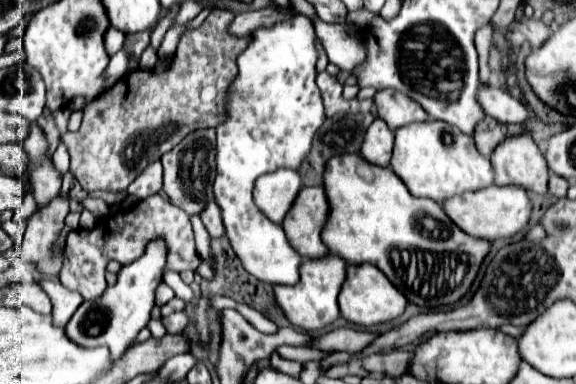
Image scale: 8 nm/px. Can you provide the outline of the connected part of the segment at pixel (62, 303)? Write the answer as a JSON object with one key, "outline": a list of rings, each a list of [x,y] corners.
{"outline":[[[44,279],[40,285],[52,301],[52,319],[54,319],[54,323],[58,327],[64,327],[70,321],[70,315],[82,303],[82,297],[76,291],[72,293],[70,289],[64,289],[58,279]]]}

